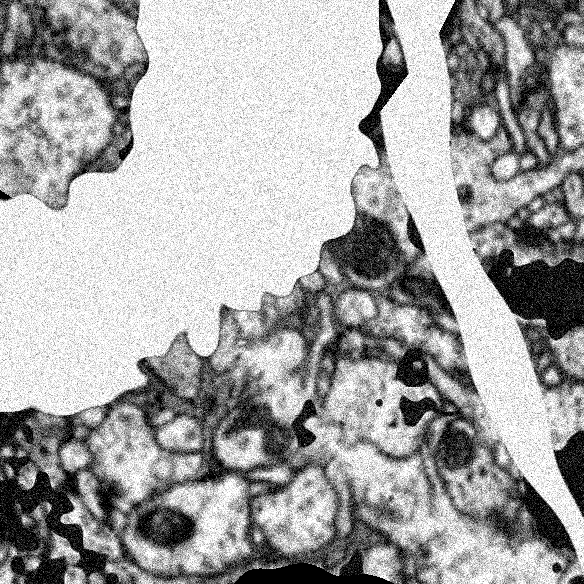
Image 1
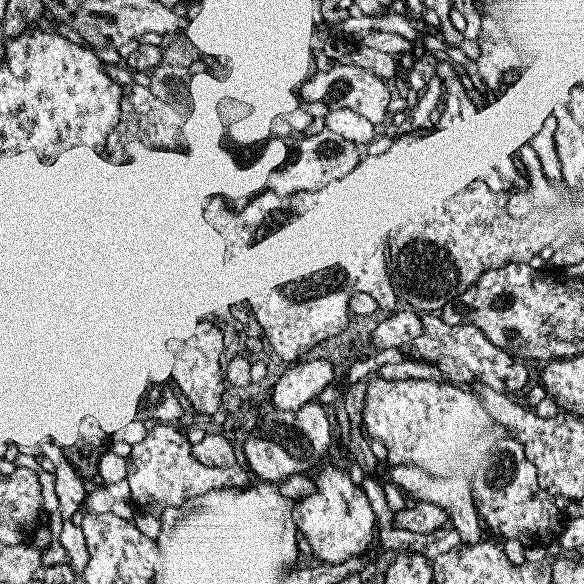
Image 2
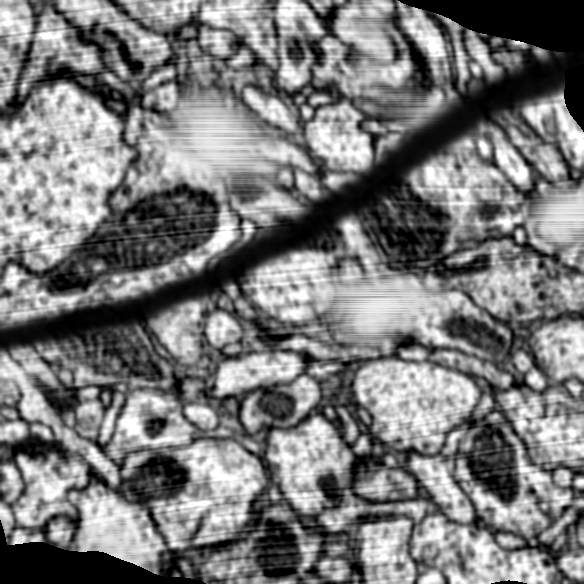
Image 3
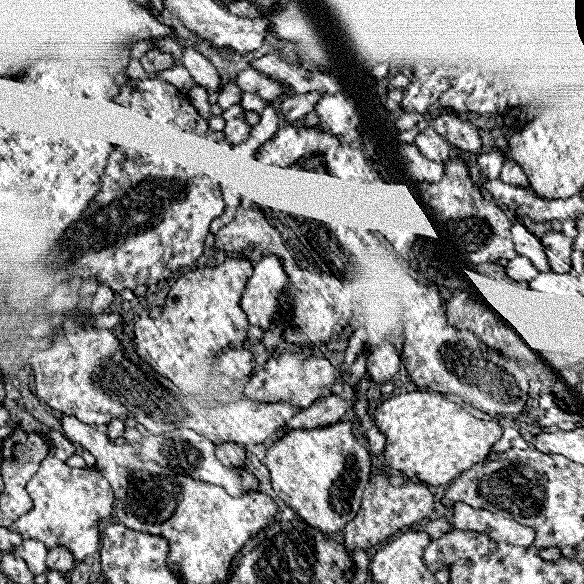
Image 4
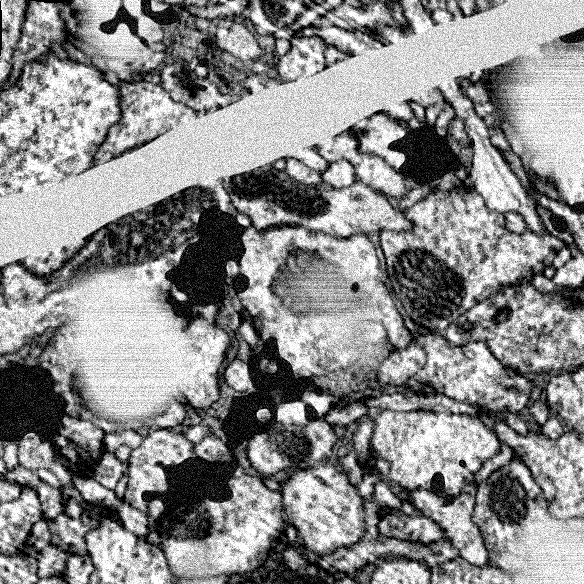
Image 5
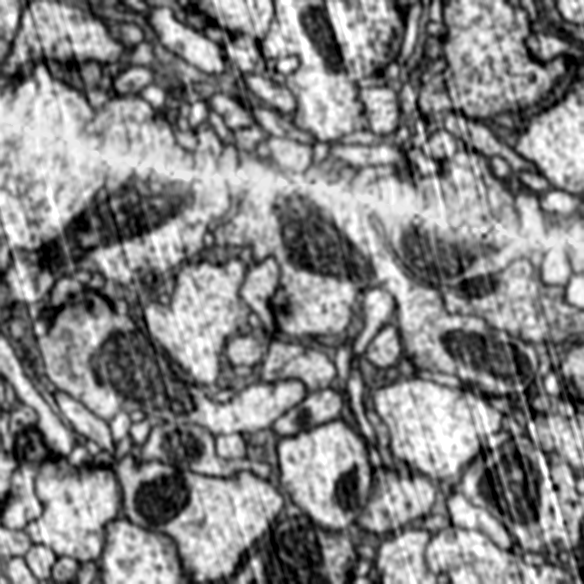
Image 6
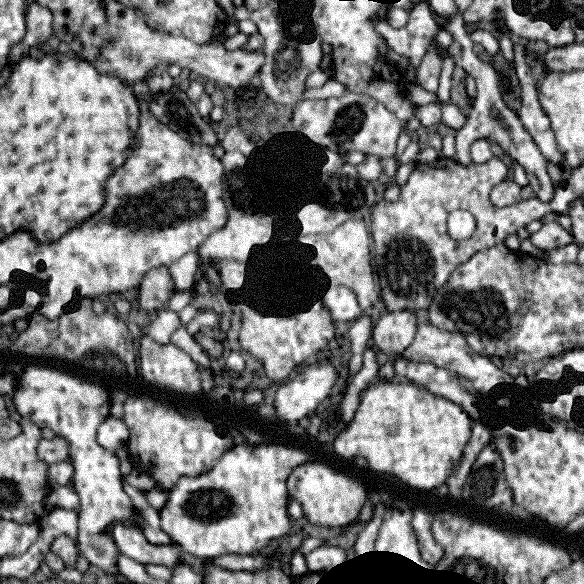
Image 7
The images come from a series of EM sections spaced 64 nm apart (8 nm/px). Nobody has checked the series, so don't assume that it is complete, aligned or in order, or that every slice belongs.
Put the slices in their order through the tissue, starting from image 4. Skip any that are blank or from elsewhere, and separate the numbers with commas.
4, 6, 3, 5, 2, 1, 7

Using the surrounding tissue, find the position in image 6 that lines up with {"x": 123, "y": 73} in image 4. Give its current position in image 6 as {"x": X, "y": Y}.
{"x": 94, "y": 95}

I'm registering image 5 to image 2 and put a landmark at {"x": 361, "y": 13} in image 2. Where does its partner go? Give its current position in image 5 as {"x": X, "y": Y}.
{"x": 365, "y": 6}

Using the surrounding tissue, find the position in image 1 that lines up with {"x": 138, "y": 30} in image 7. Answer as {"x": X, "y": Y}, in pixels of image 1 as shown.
{"x": 123, "y": 26}

